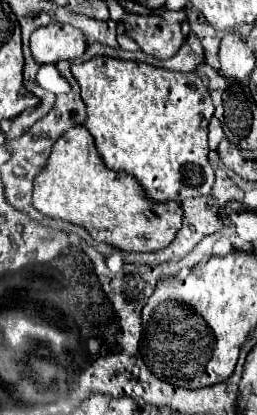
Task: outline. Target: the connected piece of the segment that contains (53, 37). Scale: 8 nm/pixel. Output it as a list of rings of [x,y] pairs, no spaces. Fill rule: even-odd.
[[[51,22],[43,28],[37,28],[31,34],[31,54],[35,58],[37,64],[57,64],[59,60],[73,60],[83,56],[87,48],[87,40],[85,34],[79,28],[73,28],[69,24],[59,24],[59,22]]]

